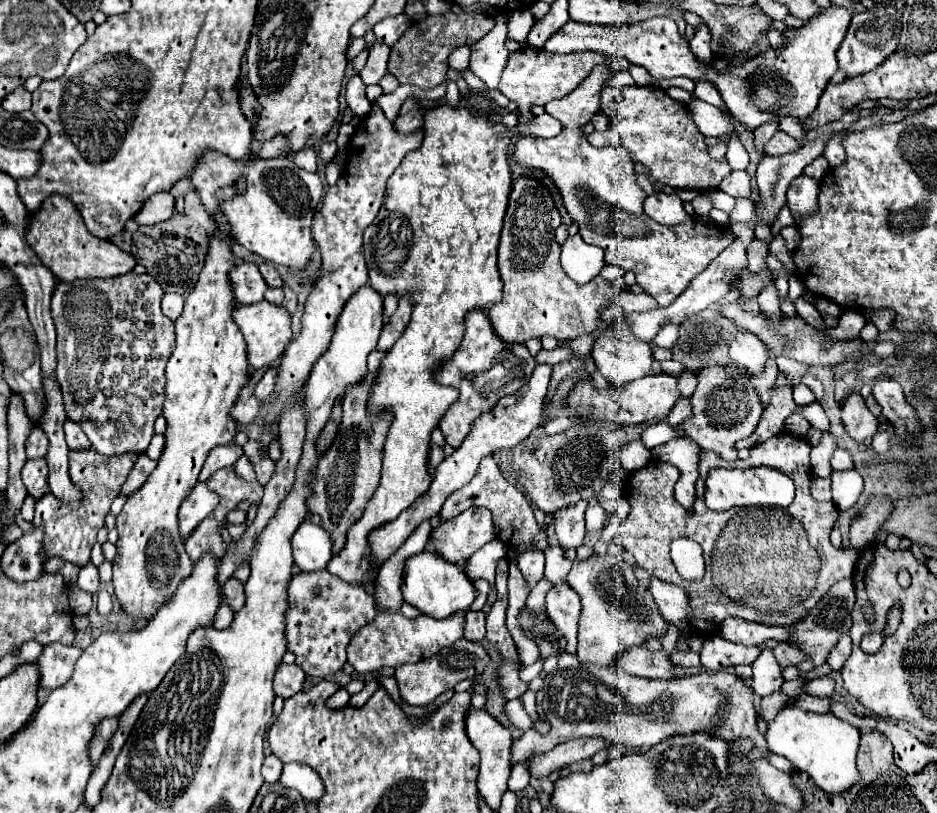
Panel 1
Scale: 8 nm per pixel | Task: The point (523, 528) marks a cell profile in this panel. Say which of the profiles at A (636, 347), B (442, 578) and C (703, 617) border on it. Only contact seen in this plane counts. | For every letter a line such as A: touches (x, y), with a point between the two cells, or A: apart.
A: apart
B: apart
C: apart

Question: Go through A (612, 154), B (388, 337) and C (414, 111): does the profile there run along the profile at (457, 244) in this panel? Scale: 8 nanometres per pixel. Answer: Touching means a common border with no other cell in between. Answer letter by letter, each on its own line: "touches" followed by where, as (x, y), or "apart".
A: touches (547, 137)
B: touches (409, 319)
C: touches (423, 118)

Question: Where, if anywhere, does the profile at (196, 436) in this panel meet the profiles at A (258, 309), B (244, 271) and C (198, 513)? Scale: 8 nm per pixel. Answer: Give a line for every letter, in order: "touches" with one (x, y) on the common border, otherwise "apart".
A: touches (242, 335)
B: touches (230, 283)
C: touches (178, 510)

